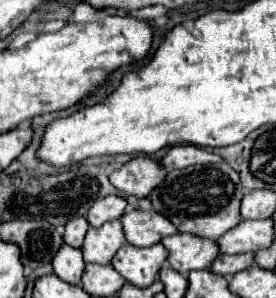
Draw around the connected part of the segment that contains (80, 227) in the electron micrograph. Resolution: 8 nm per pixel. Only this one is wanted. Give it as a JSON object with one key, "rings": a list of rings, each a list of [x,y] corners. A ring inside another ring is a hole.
{"rings":[[[74,218],[66,224],[66,232],[64,232],[64,242],[70,244],[70,246],[76,246],[76,248],[82,248],[84,244],[84,236],[88,232],[90,224],[86,218]]]}

